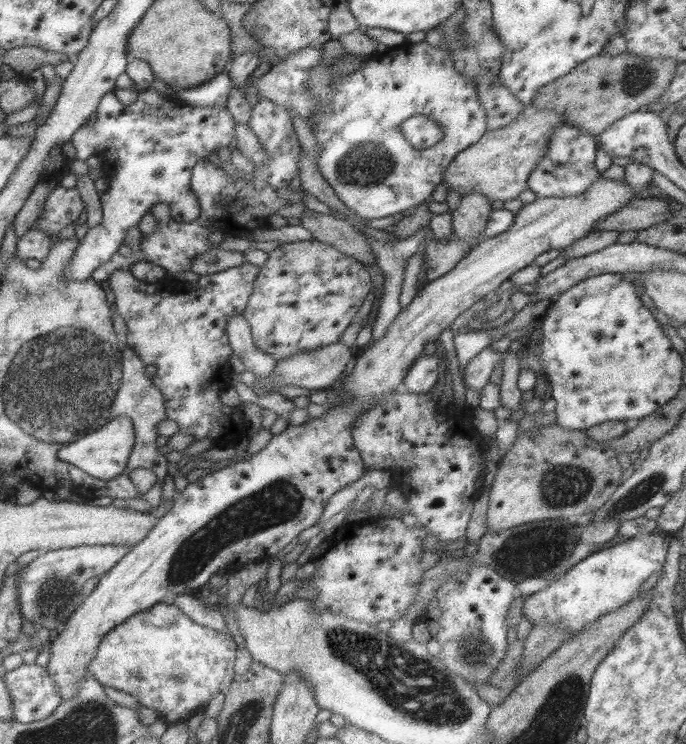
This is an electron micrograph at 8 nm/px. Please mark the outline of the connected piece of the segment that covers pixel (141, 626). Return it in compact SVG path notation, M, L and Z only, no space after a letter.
M167 600L132 614L122 624L111 629L100 640L97 651L87 666L88 672L99 684L135 697L140 705L157 712L158 718L163 719L165 724L184 722L191 714L204 708L214 694L221 692L225 696L234 677L236 645L236 639L217 630L194 624L189 616L185 616L175 604Z

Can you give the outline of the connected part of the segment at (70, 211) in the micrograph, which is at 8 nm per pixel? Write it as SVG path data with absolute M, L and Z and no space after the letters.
M58 183L43 201L40 217L30 228L39 229L47 233L51 240L56 240L59 230L77 220L83 206L79 191L75 187L63 188Z

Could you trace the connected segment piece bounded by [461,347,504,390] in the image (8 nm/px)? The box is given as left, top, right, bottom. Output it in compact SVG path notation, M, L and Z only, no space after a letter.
M488 347L483 348L466 365L461 378L465 388L480 389L490 382L491 372L495 364L500 362L504 354L493 351Z

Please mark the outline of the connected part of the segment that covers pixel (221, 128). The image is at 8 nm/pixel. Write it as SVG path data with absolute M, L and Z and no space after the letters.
M147 89L145 92L138 92L138 96L135 99L135 102L129 104L129 106L123 106L111 92L107 92L99 101L99 105L97 105L97 110L95 111L95 120L89 124L81 125L69 138L68 143L72 145L74 149L74 159L85 161L90 156L97 156L102 159L102 169L104 173L104 178L107 180L107 190L100 192L99 195L99 203L101 203L101 211L102 218L99 224L88 228L86 230L85 235L79 241L77 248L73 251L73 255L71 255L71 261L67 261L67 265L65 265L65 269L63 269L63 276L69 280L69 282L83 282L83 280L87 280L90 278L91 272L101 264L101 262L107 262L108 257L111 254L115 254L116 248L121 244L124 240L126 232L131 229L131 227L138 225L140 218L149 212L149 209L153 204L157 202L163 202L169 206L169 211L173 220L187 222L188 220L193 220L198 215L198 202L197 197L193 195L193 193L189 192L189 178L191 178L191 168L198 162L206 161L206 155L209 153L217 153L219 147L227 147L229 143L235 142L235 120L233 120L233 116L229 110L227 110L226 106L187 106L185 104L180 104L176 100L171 100L169 98L165 98L160 96L153 89Z

